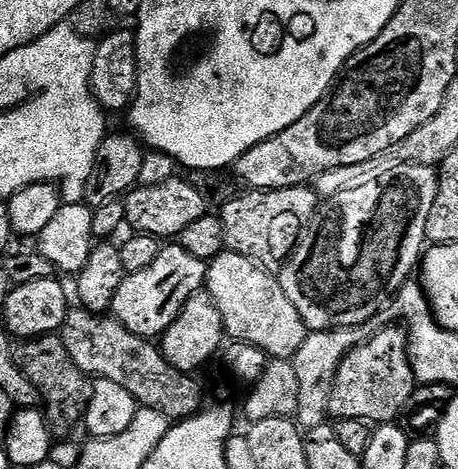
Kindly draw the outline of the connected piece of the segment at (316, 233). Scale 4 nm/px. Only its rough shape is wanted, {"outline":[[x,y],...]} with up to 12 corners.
{"outline":[[400,163],[330,197],[279,285],[312,332],[387,307],[439,189]]}

